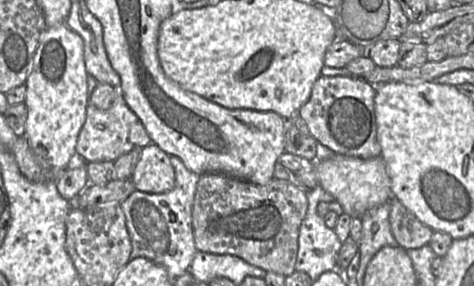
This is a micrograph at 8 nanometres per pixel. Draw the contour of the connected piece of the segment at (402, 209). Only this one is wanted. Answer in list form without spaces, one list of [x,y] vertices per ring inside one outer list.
[[[397,198],[390,200],[389,221],[398,245],[406,250],[428,245],[435,232],[423,224]]]

